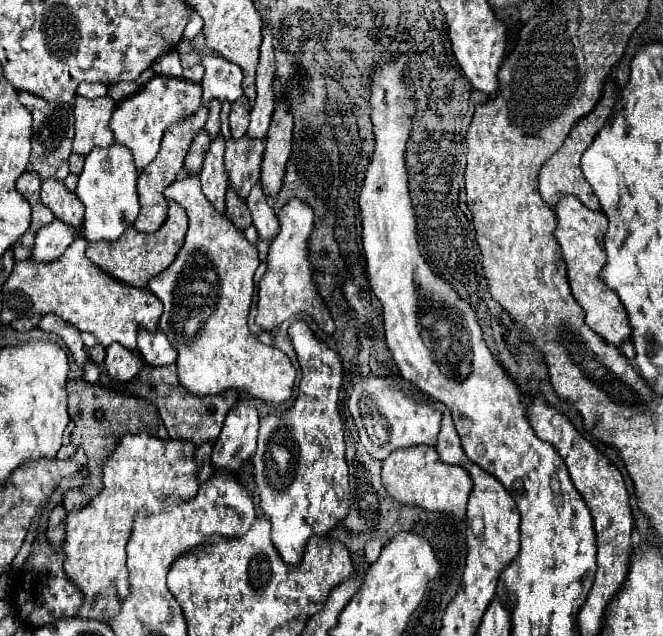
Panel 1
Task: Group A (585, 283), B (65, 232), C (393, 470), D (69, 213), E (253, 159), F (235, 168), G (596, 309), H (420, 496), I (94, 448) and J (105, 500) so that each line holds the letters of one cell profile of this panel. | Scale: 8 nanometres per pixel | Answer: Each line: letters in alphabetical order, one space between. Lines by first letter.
A G
B
C H
D
E F
I
J

